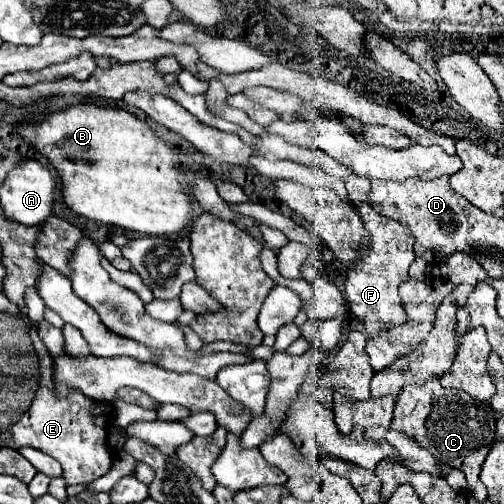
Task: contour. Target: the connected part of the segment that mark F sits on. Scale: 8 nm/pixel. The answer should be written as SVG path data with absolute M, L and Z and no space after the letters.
M349 173L345 177L345 187L347 187L351 203L357 207L359 217L365 223L367 235L369 235L369 247L357 261L353 261L353 265L349 265L347 281L345 281L345 297L349 303L349 311L365 325L367 335L377 337L377 333L381 329L385 329L389 325L399 325L401 321L405 321L405 311L401 309L397 285L401 281L405 281L405 277L409 277L407 271L415 259L415 251L413 251L415 237L409 227L377 213L369 205L371 185L369 185L367 177Z

